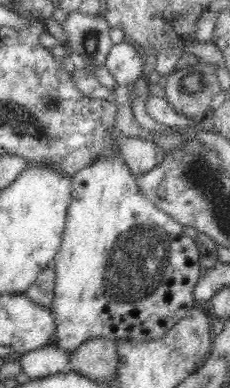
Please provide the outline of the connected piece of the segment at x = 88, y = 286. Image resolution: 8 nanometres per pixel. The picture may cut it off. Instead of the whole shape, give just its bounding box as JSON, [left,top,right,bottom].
[25,145,203,355]

